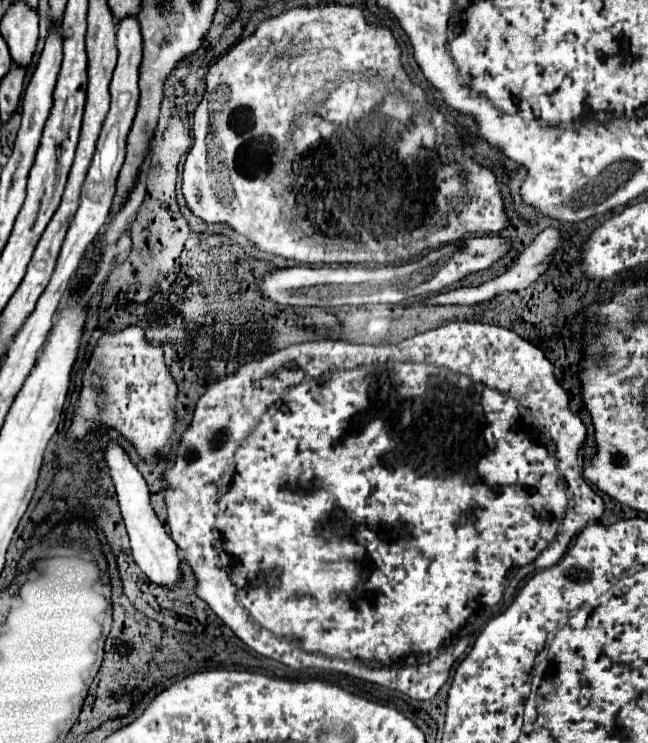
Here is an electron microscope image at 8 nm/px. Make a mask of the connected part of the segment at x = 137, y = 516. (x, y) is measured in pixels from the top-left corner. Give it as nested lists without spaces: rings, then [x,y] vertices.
[[[111,442],[109,448],[105,450],[105,458],[107,458],[113,484],[117,488],[119,506],[121,506],[121,514],[123,514],[123,520],[125,520],[125,526],[131,538],[131,550],[133,550],[135,562],[149,576],[151,582],[161,584],[161,586],[175,586],[179,580],[179,550],[175,542],[171,540],[171,536],[167,534],[167,530],[163,528],[163,524],[157,520],[149,504],[147,482],[143,480],[141,472],[131,464],[127,454],[115,442]]]

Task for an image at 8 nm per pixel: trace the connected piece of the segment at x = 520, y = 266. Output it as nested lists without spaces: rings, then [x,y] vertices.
[[[545,228],[535,240],[531,246],[527,246],[523,250],[523,254],[513,262],[511,270],[507,270],[505,274],[501,274],[499,278],[491,280],[491,282],[485,282],[483,286],[479,288],[457,288],[457,290],[451,290],[451,292],[443,292],[443,294],[437,294],[437,296],[429,296],[425,302],[429,304],[475,304],[475,302],[483,302],[483,300],[489,300],[493,298],[495,294],[501,294],[501,292],[515,292],[515,290],[523,290],[527,288],[531,282],[535,282],[541,272],[547,270],[547,262],[551,260],[551,256],[555,254],[555,250],[561,246],[561,234],[557,228]]]

